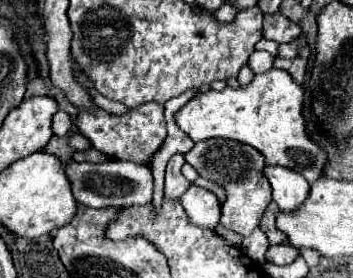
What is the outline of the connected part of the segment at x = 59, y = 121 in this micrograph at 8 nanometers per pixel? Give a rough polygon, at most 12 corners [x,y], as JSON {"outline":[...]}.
{"outline":[[65,111],[53,115],[53,133],[59,137],[71,129],[71,117]]}

